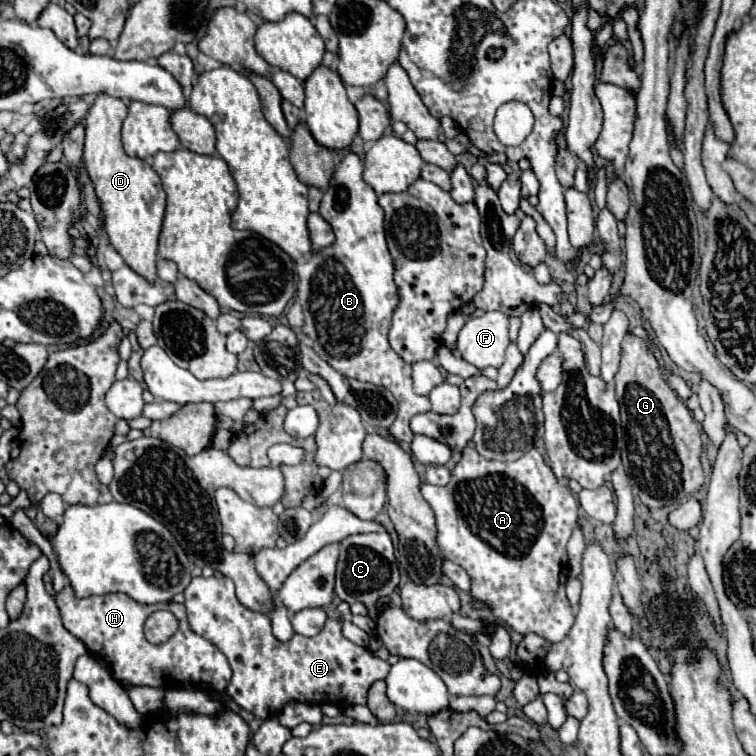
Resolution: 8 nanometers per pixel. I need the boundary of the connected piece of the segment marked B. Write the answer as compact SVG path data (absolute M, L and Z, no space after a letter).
M348 152L340 164L334 168L334 174L330 178L328 188L324 190L324 198L320 204L320 214L326 218L326 222L332 226L336 240L334 244L314 252L308 262L298 264L298 302L304 310L304 326L302 332L314 340L314 352L324 358L334 370L348 378L356 378L362 382L370 382L376 386L382 386L390 390L396 400L400 402L398 410L398 420L396 424L390 426L390 432L394 434L396 440L412 442L414 434L410 430L410 418L420 412L430 410L430 400L426 396L420 396L412 388L412 368L406 364L388 344L388 328L390 328L390 318L394 308L398 306L398 290L392 280L394 274L394 262L386 246L386 236L384 236L384 214L382 206L378 206L378 196L376 192L364 182L362 178L362 158L354 152Z

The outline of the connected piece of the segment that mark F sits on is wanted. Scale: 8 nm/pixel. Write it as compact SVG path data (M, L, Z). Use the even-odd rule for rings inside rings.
M486 312L480 318L468 318L458 334L456 352L476 368L502 366L504 352L510 344L508 316L502 312Z

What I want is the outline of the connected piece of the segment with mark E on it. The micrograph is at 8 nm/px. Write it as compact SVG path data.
M198 576L192 578L188 588L184 590L186 596L186 612L188 612L188 622L190 628L208 638L230 662L234 676L230 680L230 686L226 688L226 694L242 706L244 710L252 712L256 718L272 718L276 716L288 702L308 702L308 704L324 704L324 702L334 702L342 706L342 702L366 702L366 692L372 686L372 682L386 678L390 664L374 658L368 648L362 648L358 644L352 644L346 640L340 632L340 620L326 620L326 626L312 638L294 634L288 642L278 642L272 634L272 624L268 614L258 614L254 610L246 610L234 594L234 582L226 576Z

